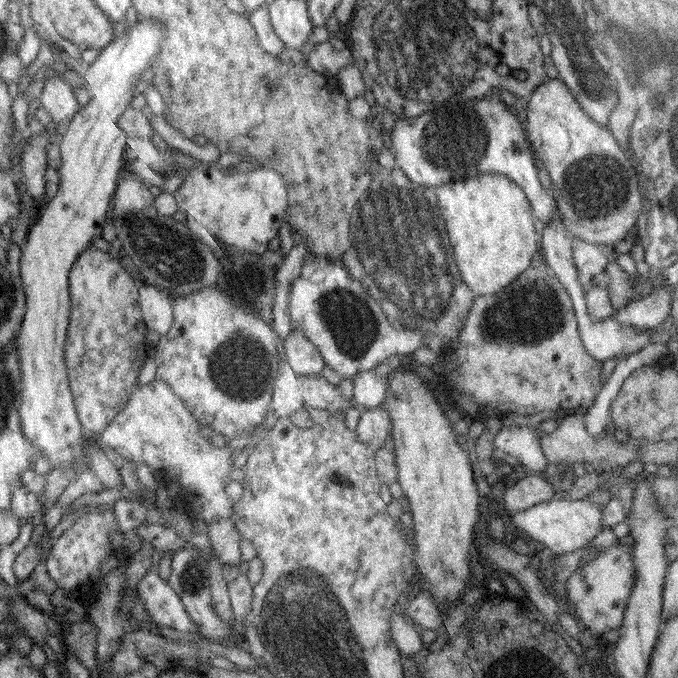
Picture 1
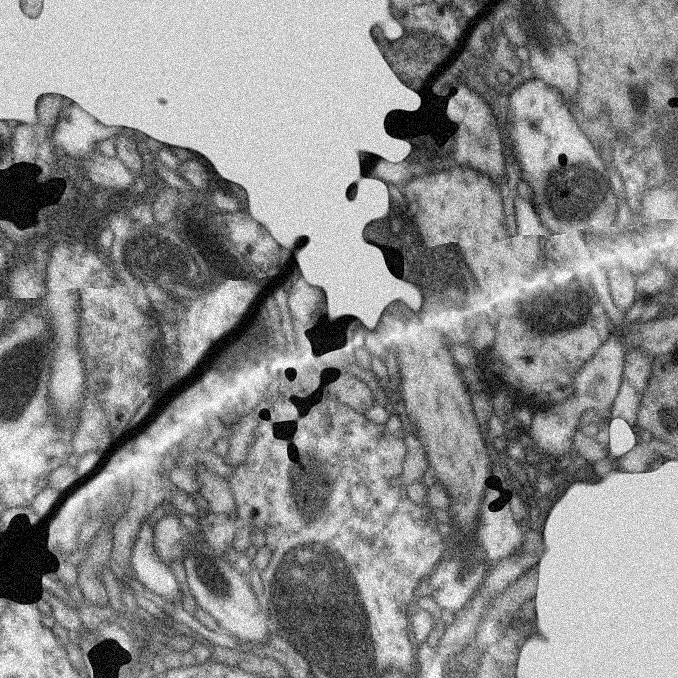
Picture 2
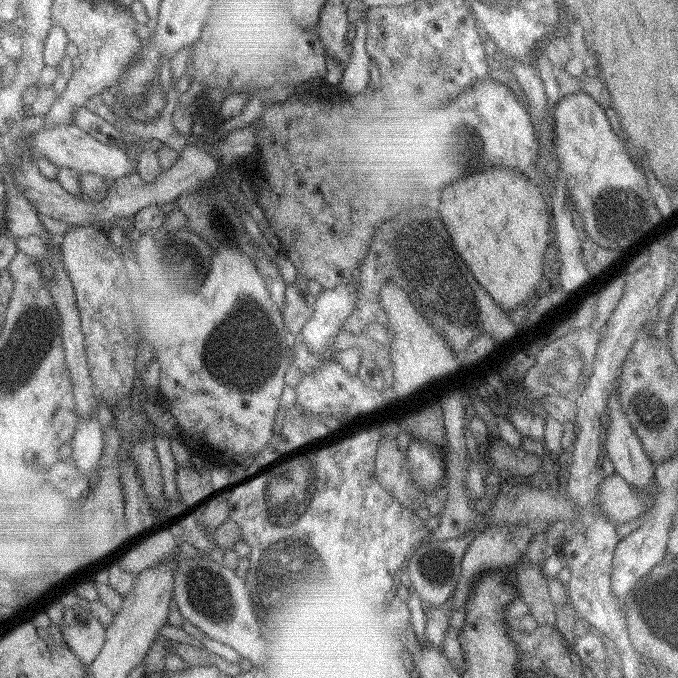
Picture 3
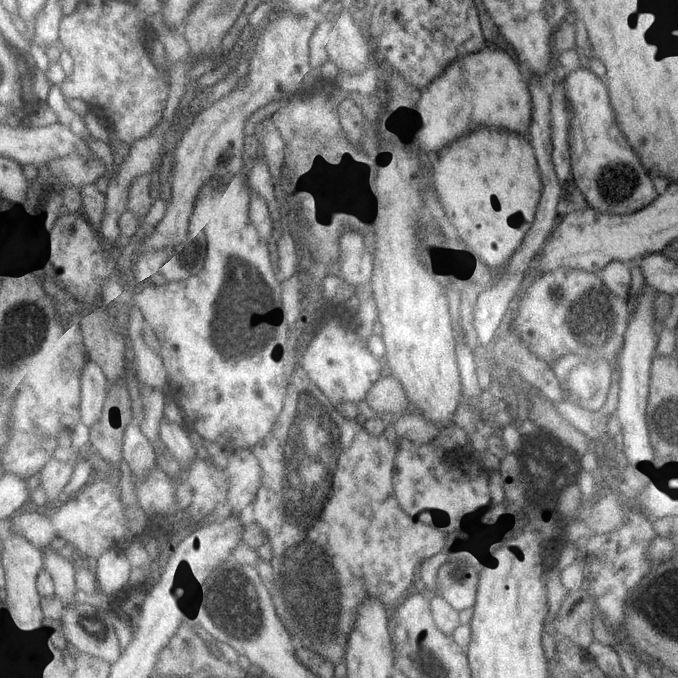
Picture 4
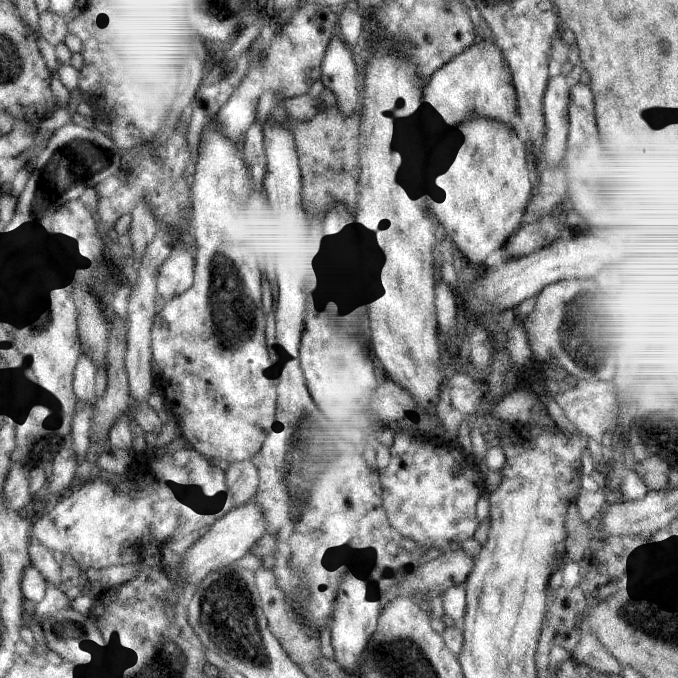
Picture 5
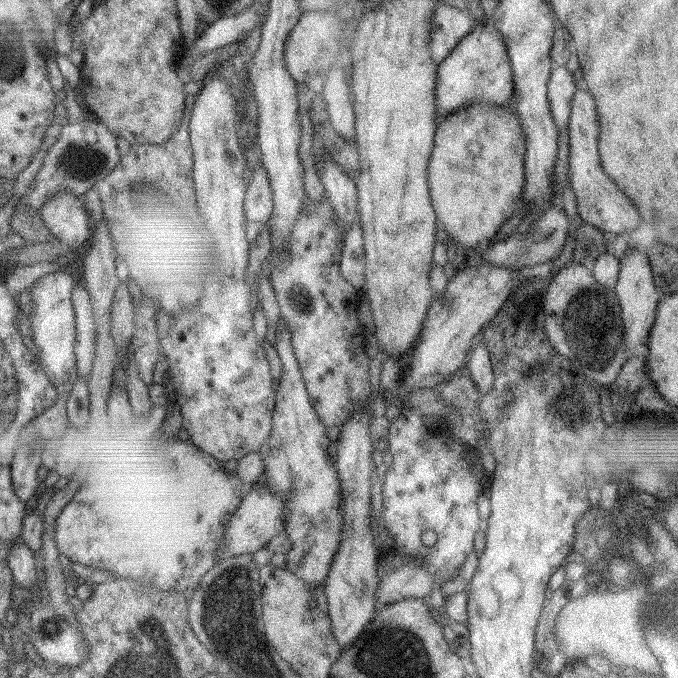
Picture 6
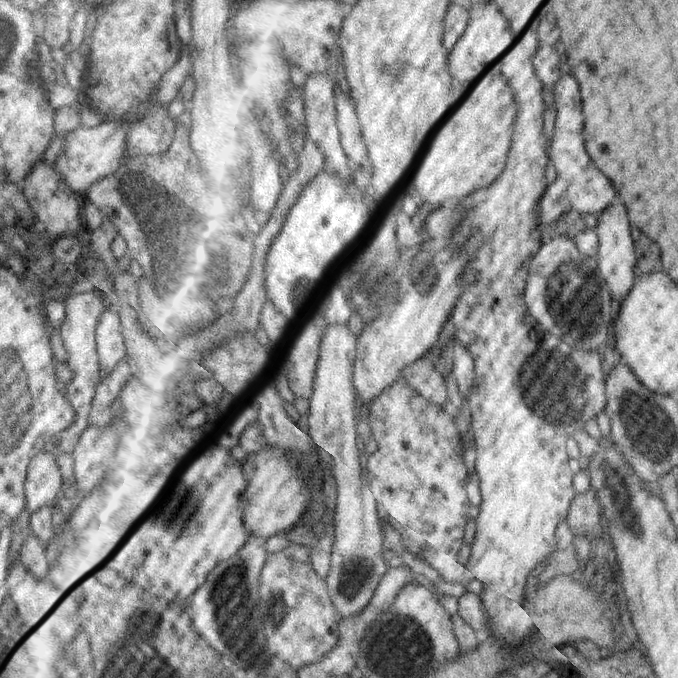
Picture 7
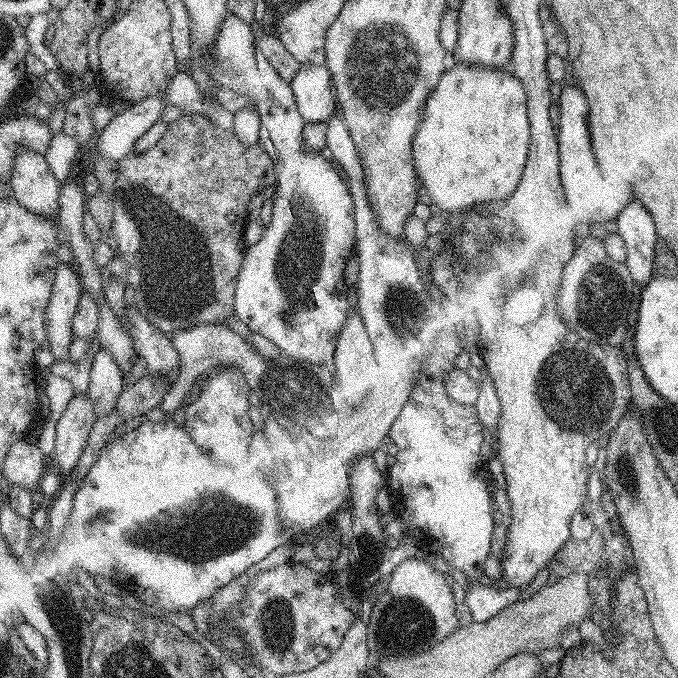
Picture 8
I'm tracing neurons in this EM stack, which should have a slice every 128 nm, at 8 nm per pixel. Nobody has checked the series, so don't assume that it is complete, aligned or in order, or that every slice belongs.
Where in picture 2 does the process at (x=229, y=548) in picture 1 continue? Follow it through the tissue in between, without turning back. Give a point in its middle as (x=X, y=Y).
(x=216, y=491)

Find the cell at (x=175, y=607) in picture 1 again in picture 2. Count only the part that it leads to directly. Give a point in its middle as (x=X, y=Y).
(x=156, y=577)

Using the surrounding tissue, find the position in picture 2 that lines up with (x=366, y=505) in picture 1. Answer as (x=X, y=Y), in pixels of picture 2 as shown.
(x=376, y=485)

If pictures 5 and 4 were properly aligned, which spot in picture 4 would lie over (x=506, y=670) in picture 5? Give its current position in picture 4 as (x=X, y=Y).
(x=514, y=661)

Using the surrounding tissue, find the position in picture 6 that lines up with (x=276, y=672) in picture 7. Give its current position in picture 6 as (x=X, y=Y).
(x=272, y=676)

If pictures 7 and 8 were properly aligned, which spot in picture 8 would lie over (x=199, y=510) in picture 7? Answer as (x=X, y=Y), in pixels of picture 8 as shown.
(x=210, y=525)

